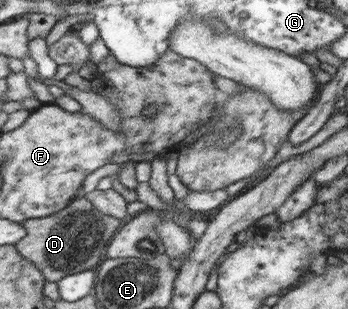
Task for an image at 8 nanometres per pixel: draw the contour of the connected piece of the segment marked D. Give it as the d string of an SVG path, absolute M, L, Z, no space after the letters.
M85 196L78 197L56 214L25 221L23 225L28 229L28 234L16 245L26 259L38 265L48 282L57 282L68 275L79 274L96 267L102 259L100 253L104 253L104 249L110 247L114 236L126 225L127 219L106 215Z

